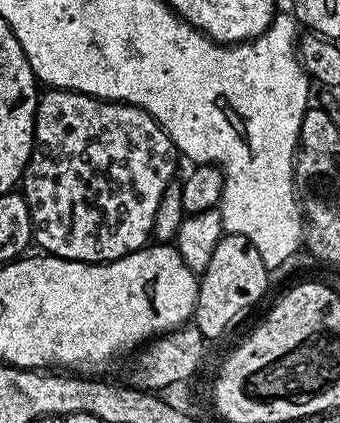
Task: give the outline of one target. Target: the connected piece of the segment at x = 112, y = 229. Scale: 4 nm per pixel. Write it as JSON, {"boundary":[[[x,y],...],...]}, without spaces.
{"boundary":[[[49,88],[39,94],[36,102],[36,138],[32,141],[32,157],[24,169],[22,192],[26,199],[26,207],[32,220],[32,240],[41,245],[45,254],[61,257],[67,261],[86,261],[89,263],[107,263],[117,261],[126,255],[138,252],[149,244],[155,212],[158,211],[159,200],[166,191],[169,181],[173,180],[176,169],[174,146],[168,132],[151,117],[145,109],[131,103],[106,101],[99,97],[90,97],[85,93],[74,93],[69,89]]]}

